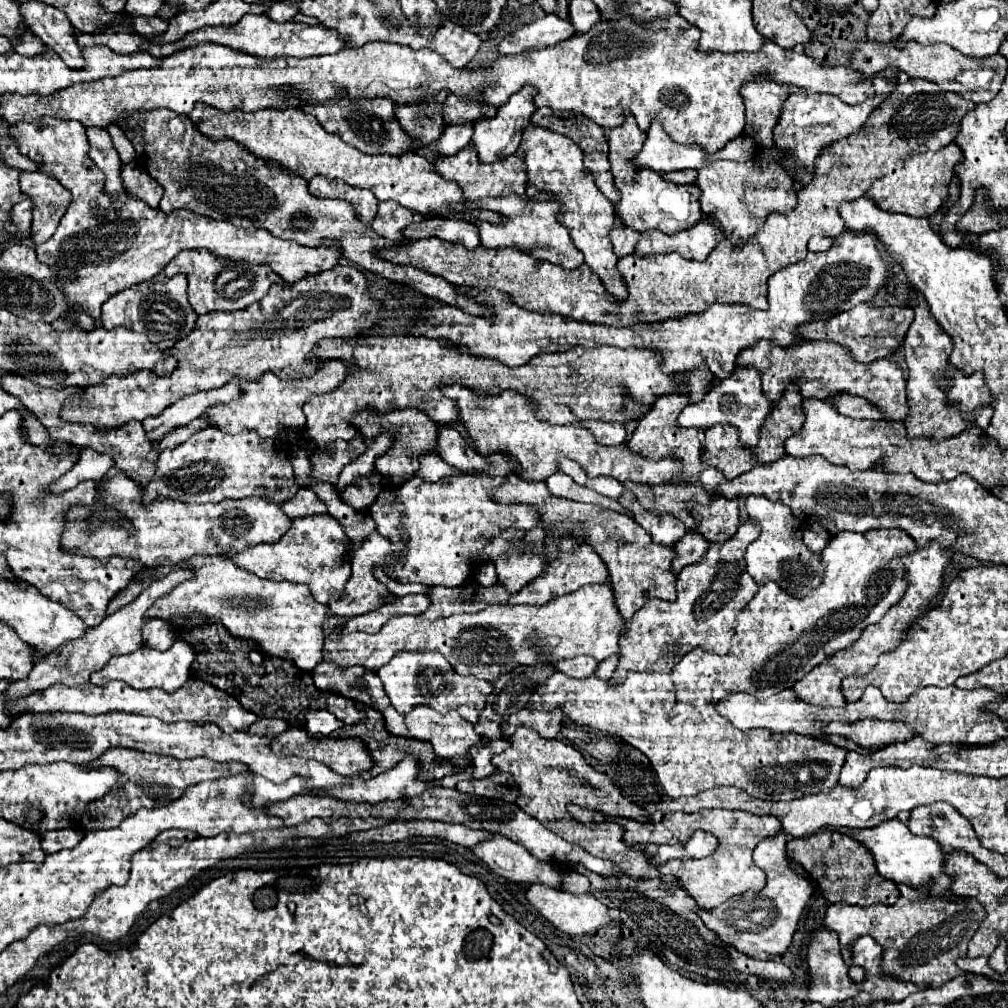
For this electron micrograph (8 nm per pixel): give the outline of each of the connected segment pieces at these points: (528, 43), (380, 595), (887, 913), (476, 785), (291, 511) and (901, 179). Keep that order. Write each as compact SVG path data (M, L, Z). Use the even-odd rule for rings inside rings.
M545 14L543 18L523 24L515 32L507 34L499 42L497 50L501 56L519 54L523 50L539 50L539 48L547 48L555 42L567 40L573 34L575 34L575 30L571 30L569 20L561 20L555 14Z
M373 532L367 540L363 540L359 544L359 548L355 550L353 560L351 560L353 574L351 574L351 578L347 582L347 602L330 602L328 604L329 610L331 610L331 622L327 622L327 634L335 628L335 618L351 618L351 616L359 616L359 614L371 612L371 610L377 610L377 608L381 608L383 604L387 604L389 600L395 598L395 594L383 582L379 582L373 576L377 566L381 566L383 572L389 570L389 566L387 566L387 556L389 554L391 554L391 540L383 538L377 532Z
M899 898L893 906L871 904L867 908L847 902L831 904L825 912L823 926L839 936L843 946L843 962L849 966L849 978L853 982L865 980L865 968L853 964L851 944L861 936L871 936L883 946L881 974L903 982L915 982L921 988L939 988L947 980L963 974L957 968L957 960L967 956L967 944L983 922L983 906L977 900L907 900Z
M495 772L487 778L481 780L463 780L457 784L459 792L465 794L475 794L475 796L485 796L485 798L503 798L507 802L515 802L519 796L519 788L513 782L513 778L505 778L501 772Z
M299 488L299 492L287 500L283 504L283 512L295 520L295 518L301 518L301 516L311 516L311 514L325 514L327 512L327 506L315 496L313 490L309 488Z
M955 142L945 148L933 150L931 146L923 152L915 152L905 160L895 160L891 166L884 168L881 180L875 180L867 190L867 196L883 210L901 212L909 216L927 218L939 210L939 206L947 200L947 182L953 178L953 168L963 160L963 152Z

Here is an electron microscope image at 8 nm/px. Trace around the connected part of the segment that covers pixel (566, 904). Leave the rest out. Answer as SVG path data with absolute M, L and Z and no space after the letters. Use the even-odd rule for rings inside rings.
M535 884L527 890L527 900L539 910L541 916L545 916L557 930L565 932L565 934L595 934L597 930L609 926L613 922L611 914L609 914L609 906L605 906L603 902L599 902L595 896L589 894L569 894L569 892L561 892L561 890L551 890L543 884Z

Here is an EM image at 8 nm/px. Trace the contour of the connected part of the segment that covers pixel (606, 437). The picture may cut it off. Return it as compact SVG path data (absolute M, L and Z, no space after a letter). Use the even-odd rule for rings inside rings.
M585 420L579 422L581 426L587 426L599 444L603 446L615 446L625 442L625 428L623 424L613 424L613 422L601 422L601 420Z

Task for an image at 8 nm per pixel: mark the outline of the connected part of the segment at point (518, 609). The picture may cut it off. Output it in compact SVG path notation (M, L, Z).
M607 584L585 586L579 592L571 592L563 598L555 598L541 606L531 604L493 604L481 612L455 614L437 620L425 620L421 616L399 616L381 626L375 634L351 632L329 634L323 646L323 660L337 666L363 666L367 670L379 670L397 652L441 652L455 672L471 674L495 682L499 674L511 672L519 664L535 662L535 654L543 654L551 662L563 658L575 658L579 654L605 660L619 650L619 634L623 630L623 618L613 602L613 592Z

